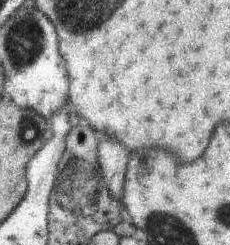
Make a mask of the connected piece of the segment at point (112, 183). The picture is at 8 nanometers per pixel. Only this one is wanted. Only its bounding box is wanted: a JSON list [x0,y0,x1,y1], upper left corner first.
[98,134,130,200]

